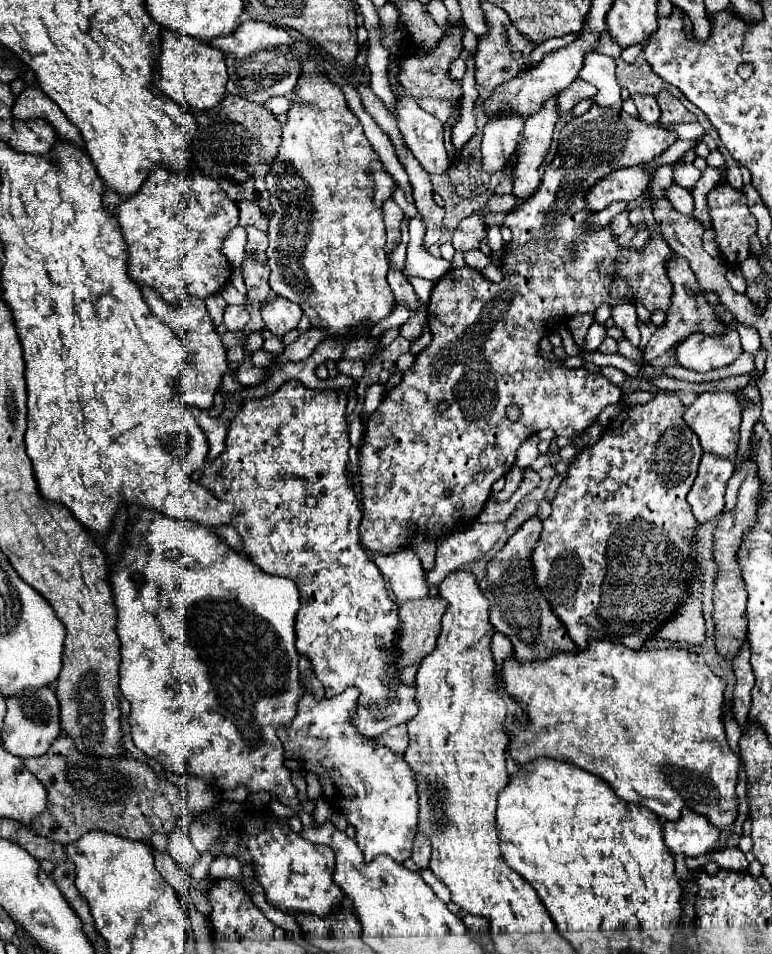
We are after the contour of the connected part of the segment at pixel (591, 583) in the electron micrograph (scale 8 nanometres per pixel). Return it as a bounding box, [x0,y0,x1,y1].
[533,392,703,650]

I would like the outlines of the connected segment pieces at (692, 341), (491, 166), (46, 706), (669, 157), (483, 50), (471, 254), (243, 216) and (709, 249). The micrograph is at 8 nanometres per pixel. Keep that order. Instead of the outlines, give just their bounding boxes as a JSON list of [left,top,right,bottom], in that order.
[[675,326,743,372],[483,114,525,174],[3,686,61,756],[639,140,695,172],[475,2,535,88],[465,250,491,272],[237,202,261,226],[703,228,719,256]]

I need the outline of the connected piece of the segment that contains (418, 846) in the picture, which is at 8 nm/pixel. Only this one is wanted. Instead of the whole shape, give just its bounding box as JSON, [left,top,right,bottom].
[413,834,431,868]

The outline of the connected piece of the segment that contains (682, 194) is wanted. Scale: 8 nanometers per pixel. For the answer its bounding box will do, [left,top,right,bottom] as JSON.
[665,184,693,216]

